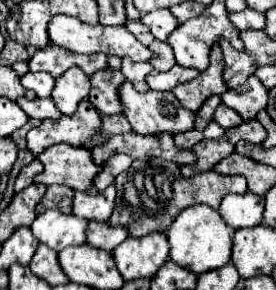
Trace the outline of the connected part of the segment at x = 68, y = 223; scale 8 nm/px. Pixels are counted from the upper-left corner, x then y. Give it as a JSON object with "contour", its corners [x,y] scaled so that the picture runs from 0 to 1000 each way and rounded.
{"contour":[[[170,724],[141,738],[112,772],[120,814],[149,841],[170,841],[207,869],[221,869],[243,848],[308,841],[308,786],[315,786],[308,759],[264,738],[221,738],[199,724]]]}

